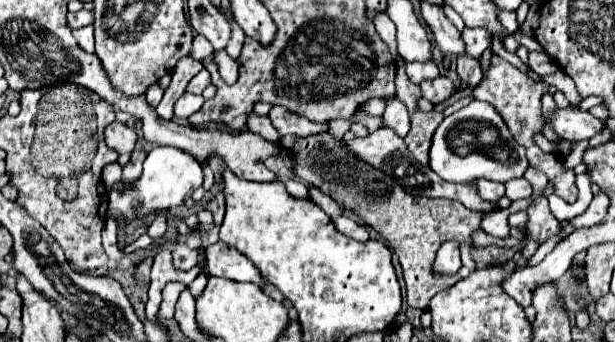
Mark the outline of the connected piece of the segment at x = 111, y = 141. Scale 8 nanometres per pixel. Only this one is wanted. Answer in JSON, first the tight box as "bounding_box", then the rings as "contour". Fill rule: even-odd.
{"bounding_box":[105,121,137,153],"contour":[[[113,121],[105,127],[105,143],[117,153],[131,153],[135,147],[137,135],[121,121]]]}

